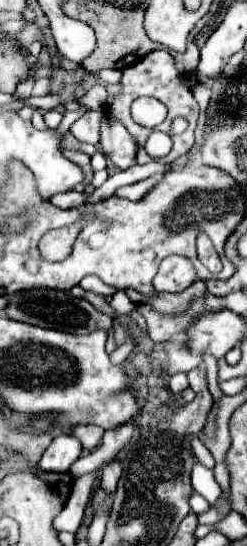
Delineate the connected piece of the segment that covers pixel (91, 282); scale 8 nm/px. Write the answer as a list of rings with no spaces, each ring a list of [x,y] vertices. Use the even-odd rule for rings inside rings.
[[[88,275],[84,277],[79,285],[85,290],[96,294],[112,296],[117,289],[104,284],[97,276]]]

